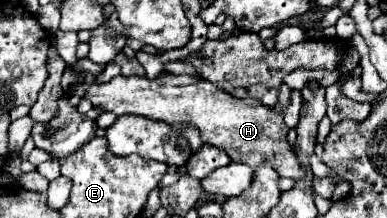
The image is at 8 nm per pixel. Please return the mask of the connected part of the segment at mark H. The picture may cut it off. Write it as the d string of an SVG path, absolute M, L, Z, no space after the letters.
M119 75L109 83L91 83L83 99L89 99L93 107L115 115L135 113L169 125L193 125L199 129L203 143L223 149L235 163L245 163L249 167L269 163L281 177L291 177L293 181L305 177L305 169L287 141L289 127L283 123L281 113L261 105L261 101L231 97L195 75L159 75L157 79Z

